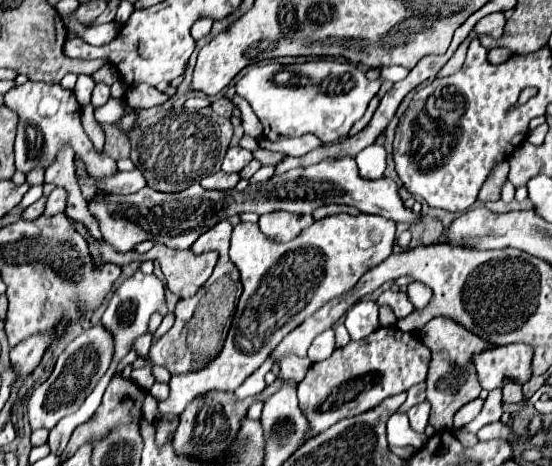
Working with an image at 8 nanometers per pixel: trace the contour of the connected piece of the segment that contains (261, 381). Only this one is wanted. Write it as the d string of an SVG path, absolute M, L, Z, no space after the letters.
M270 356L268 359L257 369L253 374L251 374L239 389L235 391L235 395L239 399L245 399L247 396L253 396L260 393L265 387L265 375L270 371L274 364L273 358Z

